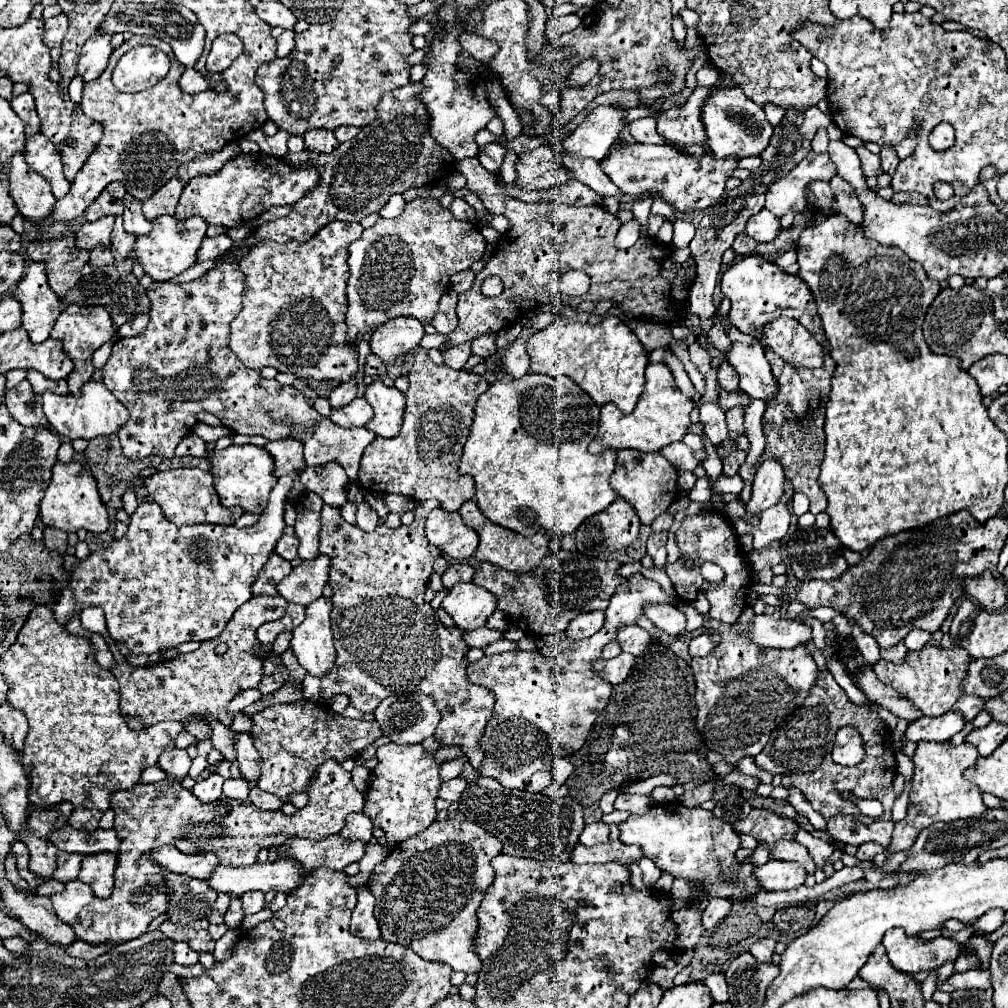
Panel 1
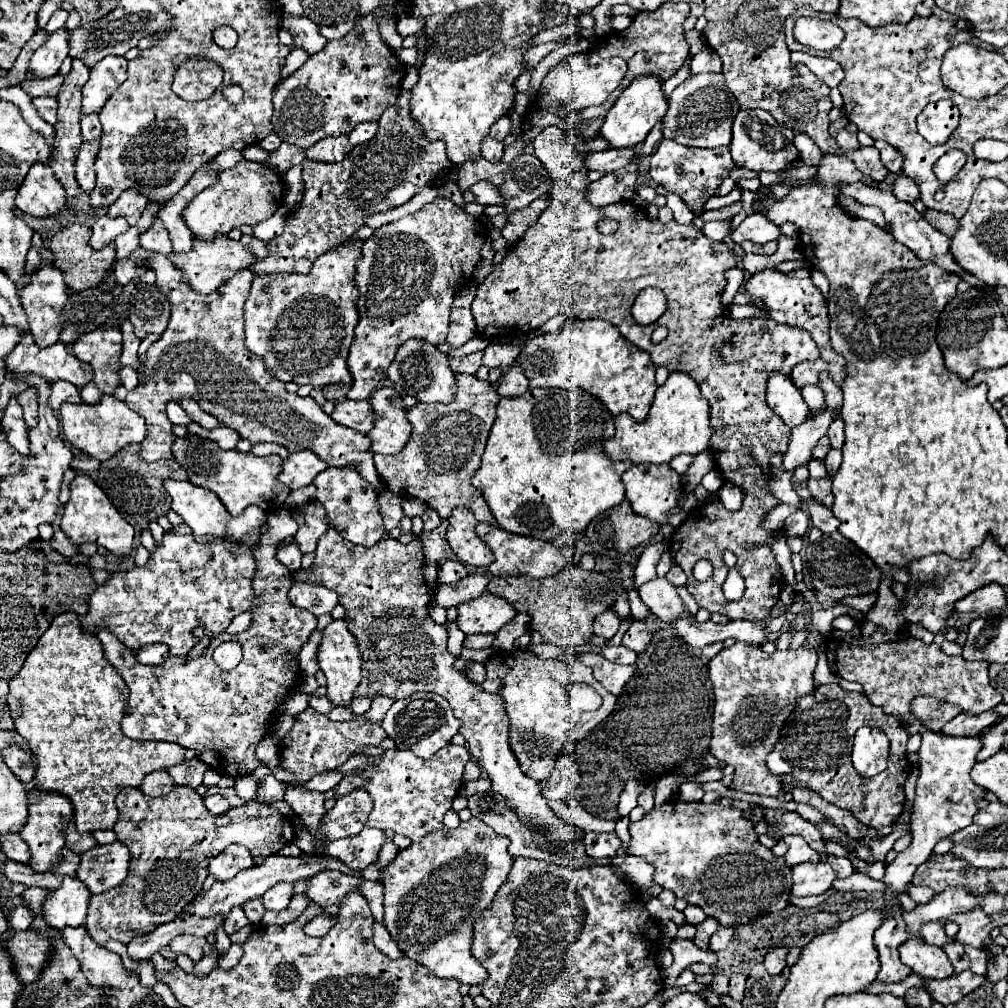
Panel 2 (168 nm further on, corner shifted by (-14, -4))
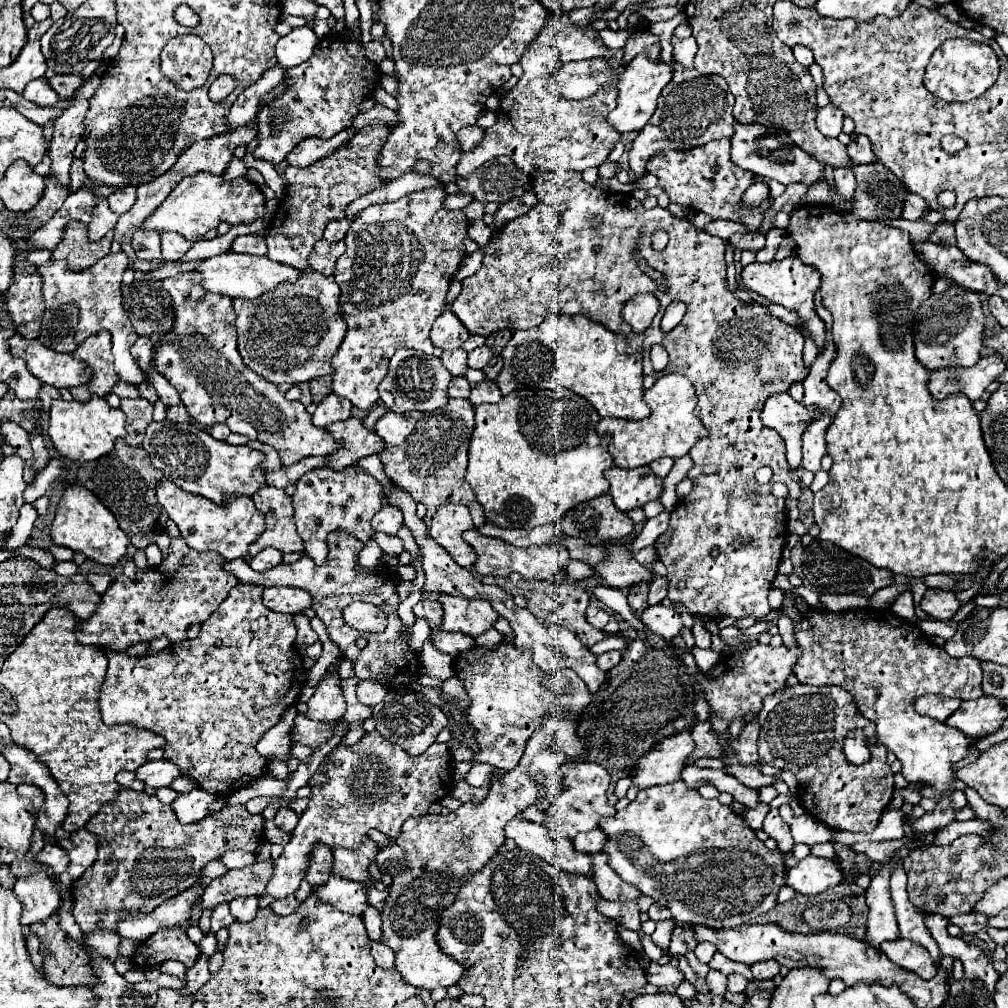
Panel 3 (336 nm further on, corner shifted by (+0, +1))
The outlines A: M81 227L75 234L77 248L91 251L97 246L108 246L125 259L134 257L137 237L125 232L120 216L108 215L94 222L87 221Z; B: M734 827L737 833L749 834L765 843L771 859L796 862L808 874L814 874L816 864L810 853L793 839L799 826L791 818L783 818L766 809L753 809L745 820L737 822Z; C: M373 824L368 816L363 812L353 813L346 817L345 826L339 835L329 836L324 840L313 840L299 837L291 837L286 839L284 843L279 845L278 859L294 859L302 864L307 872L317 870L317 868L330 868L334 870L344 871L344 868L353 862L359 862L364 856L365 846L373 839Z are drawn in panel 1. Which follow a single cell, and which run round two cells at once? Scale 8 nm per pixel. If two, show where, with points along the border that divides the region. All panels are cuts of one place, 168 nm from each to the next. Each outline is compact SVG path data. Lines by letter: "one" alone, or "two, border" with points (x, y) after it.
A: two, border (115, 217), (114, 225), (109, 233), (111, 246)
B: two, border (793, 839), (780, 838), (770, 849)
C: two, border (339, 836), (348, 841), (366, 843)

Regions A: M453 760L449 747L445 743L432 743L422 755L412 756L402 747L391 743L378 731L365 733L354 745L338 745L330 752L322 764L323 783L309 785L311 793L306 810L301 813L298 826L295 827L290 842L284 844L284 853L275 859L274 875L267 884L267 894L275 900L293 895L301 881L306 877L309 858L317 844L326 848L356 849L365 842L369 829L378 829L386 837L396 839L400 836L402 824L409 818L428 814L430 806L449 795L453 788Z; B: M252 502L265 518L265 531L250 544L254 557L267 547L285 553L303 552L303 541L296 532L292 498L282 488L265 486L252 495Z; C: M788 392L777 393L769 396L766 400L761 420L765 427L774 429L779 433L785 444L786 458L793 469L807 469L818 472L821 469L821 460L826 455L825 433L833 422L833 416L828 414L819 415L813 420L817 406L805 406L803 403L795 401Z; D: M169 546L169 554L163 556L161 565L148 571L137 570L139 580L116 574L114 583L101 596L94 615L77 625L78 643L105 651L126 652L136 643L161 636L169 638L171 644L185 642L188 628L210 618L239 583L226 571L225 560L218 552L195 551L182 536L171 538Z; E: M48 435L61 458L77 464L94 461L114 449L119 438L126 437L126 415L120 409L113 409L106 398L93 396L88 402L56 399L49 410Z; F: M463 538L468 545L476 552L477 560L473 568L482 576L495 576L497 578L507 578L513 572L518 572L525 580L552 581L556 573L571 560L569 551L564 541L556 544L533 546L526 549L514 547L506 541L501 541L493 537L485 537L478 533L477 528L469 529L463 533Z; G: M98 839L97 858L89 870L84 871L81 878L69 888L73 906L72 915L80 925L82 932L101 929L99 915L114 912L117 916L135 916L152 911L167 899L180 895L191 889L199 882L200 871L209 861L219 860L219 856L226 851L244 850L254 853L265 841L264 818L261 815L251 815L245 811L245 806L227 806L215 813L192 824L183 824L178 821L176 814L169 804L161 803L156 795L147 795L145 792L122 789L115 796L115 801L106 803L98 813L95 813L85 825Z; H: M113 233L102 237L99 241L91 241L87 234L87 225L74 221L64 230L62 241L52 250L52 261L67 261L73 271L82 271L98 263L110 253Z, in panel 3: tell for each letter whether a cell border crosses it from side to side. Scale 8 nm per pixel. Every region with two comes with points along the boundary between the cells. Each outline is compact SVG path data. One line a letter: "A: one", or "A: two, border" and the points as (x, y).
A: one
B: one
C: two, border (813, 420), (803, 432), (801, 468)
D: one
E: one
F: one
G: one
H: one

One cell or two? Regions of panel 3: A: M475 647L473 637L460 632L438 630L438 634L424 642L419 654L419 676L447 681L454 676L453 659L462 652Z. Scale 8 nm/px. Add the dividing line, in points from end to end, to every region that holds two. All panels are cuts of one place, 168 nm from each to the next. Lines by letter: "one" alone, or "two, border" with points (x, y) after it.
A: two, border (431, 638), (431, 644), (436, 649), (455, 657)

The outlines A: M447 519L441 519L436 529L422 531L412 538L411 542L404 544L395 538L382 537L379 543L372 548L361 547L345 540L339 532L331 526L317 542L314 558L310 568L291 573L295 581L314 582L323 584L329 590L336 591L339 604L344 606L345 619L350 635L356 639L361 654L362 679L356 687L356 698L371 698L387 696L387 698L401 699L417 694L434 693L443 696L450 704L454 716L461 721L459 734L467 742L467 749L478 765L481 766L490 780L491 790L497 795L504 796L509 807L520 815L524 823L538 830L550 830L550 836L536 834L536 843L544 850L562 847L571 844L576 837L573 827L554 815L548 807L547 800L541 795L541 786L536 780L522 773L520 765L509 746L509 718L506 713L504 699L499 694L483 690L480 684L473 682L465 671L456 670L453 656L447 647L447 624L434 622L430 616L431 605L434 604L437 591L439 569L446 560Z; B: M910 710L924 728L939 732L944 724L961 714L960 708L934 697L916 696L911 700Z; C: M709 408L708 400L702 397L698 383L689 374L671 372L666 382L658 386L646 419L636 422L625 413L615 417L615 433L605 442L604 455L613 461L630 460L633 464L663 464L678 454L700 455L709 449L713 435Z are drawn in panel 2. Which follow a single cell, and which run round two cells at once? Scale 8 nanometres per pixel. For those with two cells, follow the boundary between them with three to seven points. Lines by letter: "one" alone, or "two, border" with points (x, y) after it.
A: one
B: one
C: one

